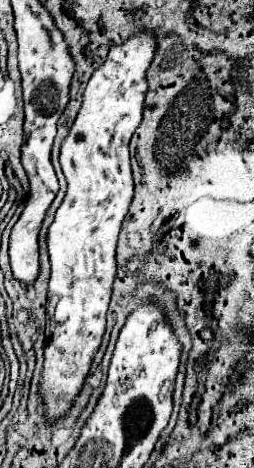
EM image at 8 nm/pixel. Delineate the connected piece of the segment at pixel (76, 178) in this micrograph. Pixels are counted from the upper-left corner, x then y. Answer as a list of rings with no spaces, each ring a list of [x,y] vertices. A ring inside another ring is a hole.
[[[139,31],[109,49],[103,65],[91,75],[79,115],[61,145],[59,161],[67,179],[67,193],[47,235],[51,281],[41,395],[49,421],[57,421],[67,413],[73,397],[85,383],[93,355],[105,333],[105,313],[117,271],[117,235],[133,199],[127,145],[143,117],[143,103],[149,89],[147,69],[155,57],[155,49],[157,39],[153,31]]]

